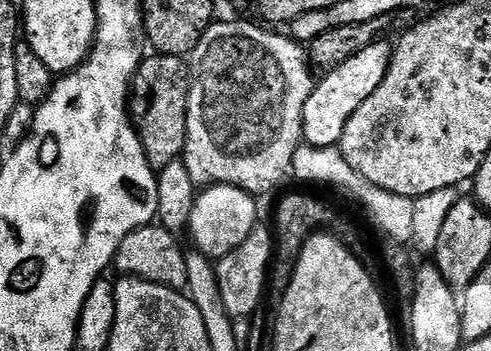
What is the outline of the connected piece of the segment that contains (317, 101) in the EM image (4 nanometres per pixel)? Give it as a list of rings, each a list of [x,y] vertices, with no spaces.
[[[376,42],[365,47],[316,83],[313,94],[309,94],[309,102],[305,102],[303,140],[306,143],[314,148],[333,148],[338,145],[357,106],[361,106],[361,102],[365,102],[365,98],[369,98],[369,94],[373,94],[373,90],[381,86],[389,70],[393,48],[390,43],[385,43]]]

